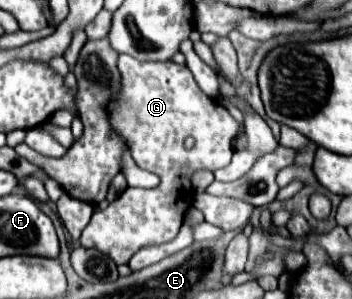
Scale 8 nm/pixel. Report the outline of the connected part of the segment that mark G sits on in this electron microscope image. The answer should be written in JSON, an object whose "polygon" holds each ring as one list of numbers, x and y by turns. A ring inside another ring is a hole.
{"polygon":[[119,55,119,71,123,77,123,91,119,93,117,101,109,103,111,125,119,131,119,135,125,137,127,145,131,147,131,157,135,159,135,163,141,169,157,173,161,183,155,189,127,187,113,203,109,203,109,207,97,209,93,213,79,241,83,247,99,249,107,257,111,257,117,265,127,265,133,253,139,251,141,247,167,243,179,233,183,215,193,199,191,173,197,169,215,171,219,167,229,165,233,155,231,139,235,137,239,123,229,115,229,111,223,105,217,105,199,89,199,85,195,85,193,75,185,65,177,65,173,61,139,61,129,55],[187,137,195,139,195,145,191,149,183,147]]}

